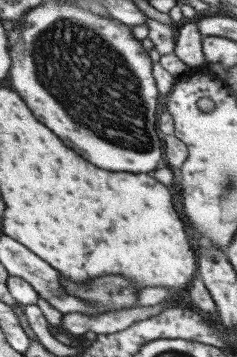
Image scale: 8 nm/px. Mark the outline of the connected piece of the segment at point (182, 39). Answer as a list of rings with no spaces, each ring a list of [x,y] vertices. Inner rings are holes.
[[[195,22],[182,25],[177,30],[173,54],[188,67],[206,64],[201,53],[202,38]]]

